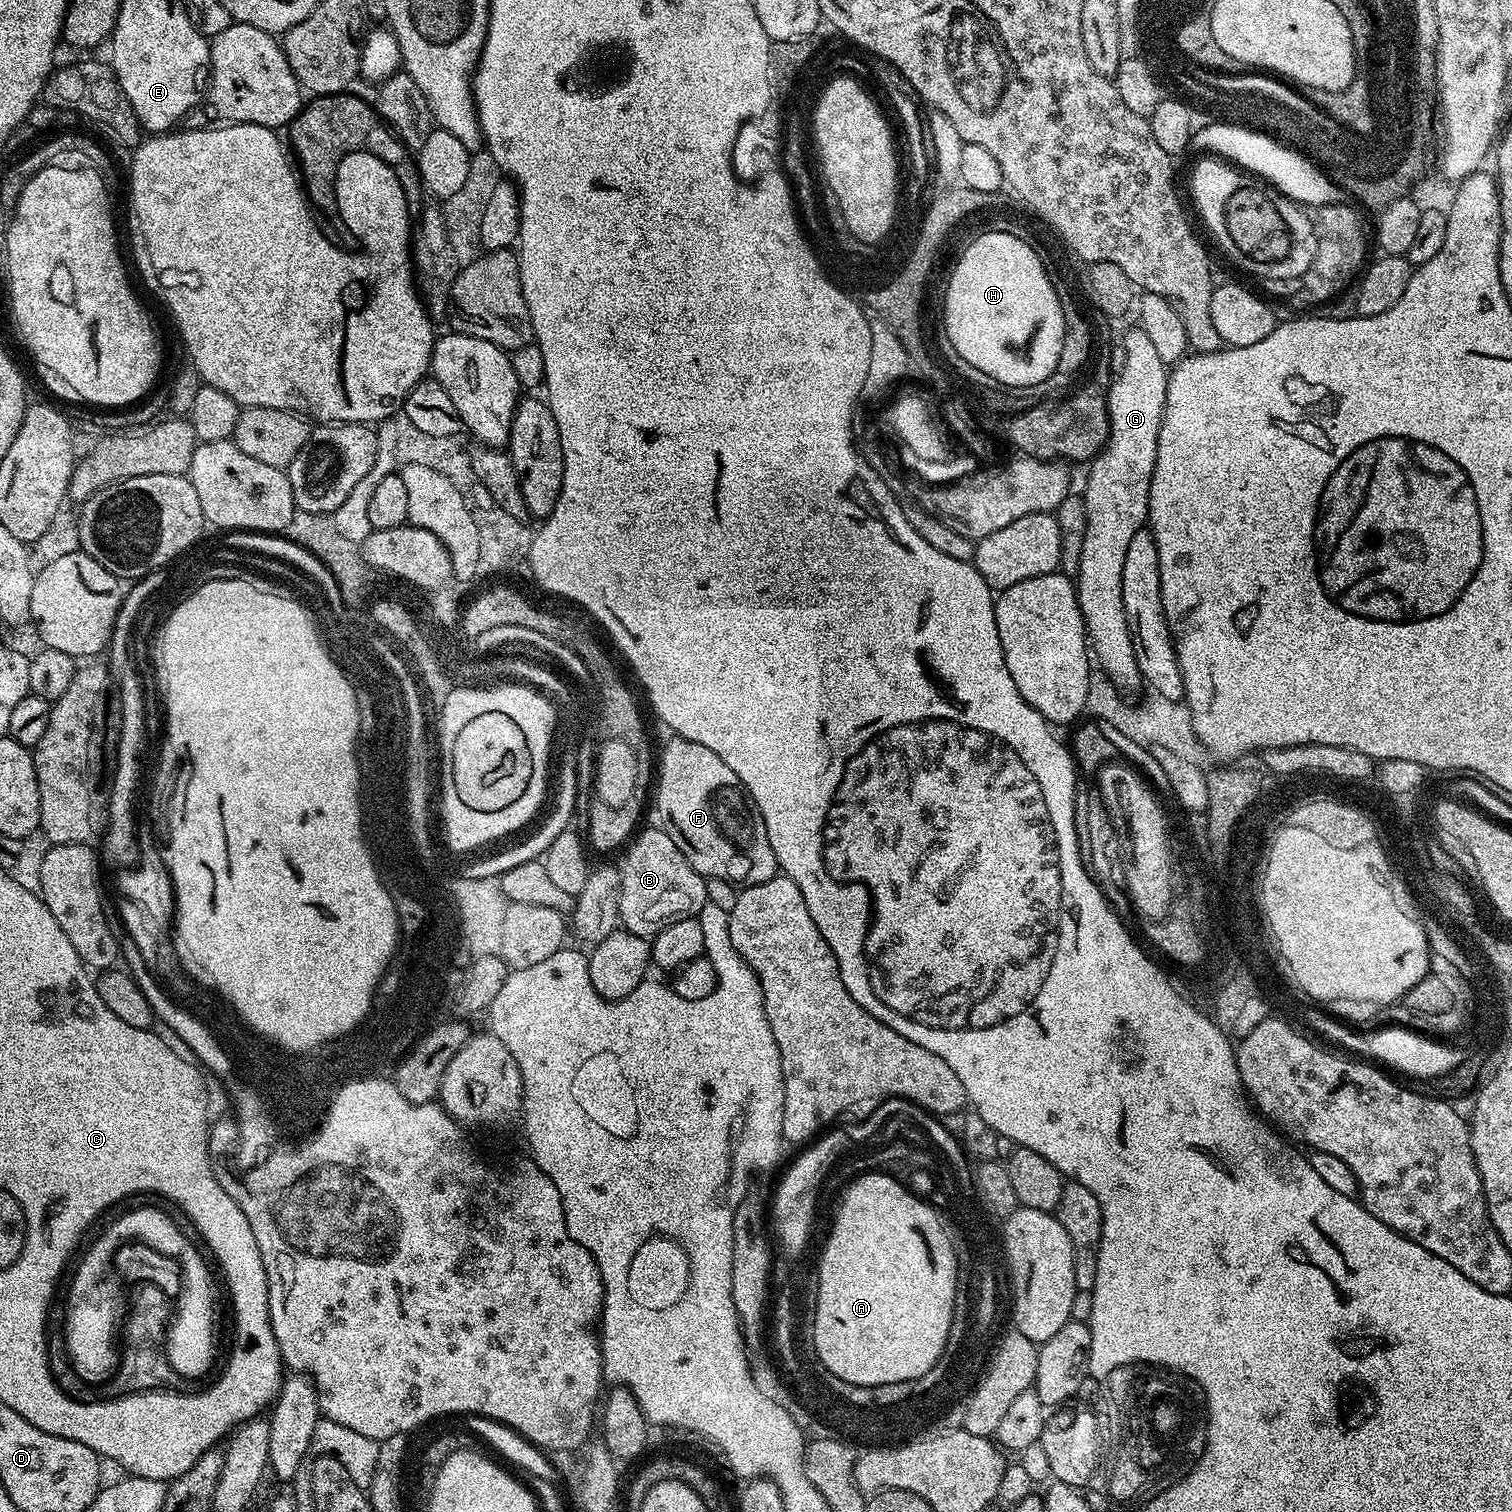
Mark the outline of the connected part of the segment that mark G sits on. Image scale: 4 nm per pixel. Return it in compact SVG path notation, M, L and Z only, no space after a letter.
M1132 326L1125 331L1122 336L1122 345L1126 350L1126 363L1122 374L1118 374L1108 386L1108 441L1104 443L1103 450L1094 457L1087 465L1088 481L1084 484L1082 495L1084 505L1086 506L1086 538L1082 541L1082 562L1078 562L1078 570L1074 577L1076 585L1076 597L1078 598L1078 606L1082 610L1082 618L1084 619L1084 629L1088 631L1088 643L1090 645L1091 655L1094 657L1101 669L1109 676L1110 682L1116 685L1117 689L1125 690L1124 688L1141 687L1140 671L1138 670L1138 658L1134 658L1134 642L1130 638L1130 630L1126 622L1126 610L1122 606L1122 566L1126 562L1126 549L1130 547L1130 538L1134 538L1134 534L1138 534L1148 523L1148 499L1150 498L1150 482L1154 474L1154 462L1158 458L1158 430L1162 426L1162 414L1166 406L1166 390L1168 389L1168 373L1169 365L1162 362L1162 358L1154 345L1150 342L1150 337L1144 333L1138 326Z

